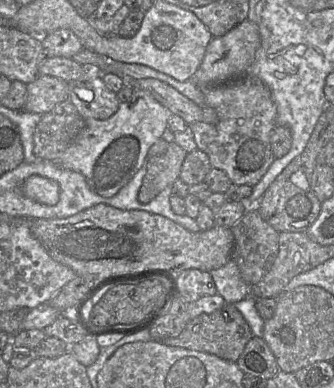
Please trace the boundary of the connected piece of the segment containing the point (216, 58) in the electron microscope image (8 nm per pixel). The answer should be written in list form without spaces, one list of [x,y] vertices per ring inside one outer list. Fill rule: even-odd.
[[[245,20],[236,25],[229,32],[221,37],[213,37],[209,42],[204,58],[193,75],[192,79],[199,87],[214,82],[223,82],[234,80],[245,73],[249,73],[249,69],[254,63],[255,54],[261,45],[261,39],[258,26]]]

